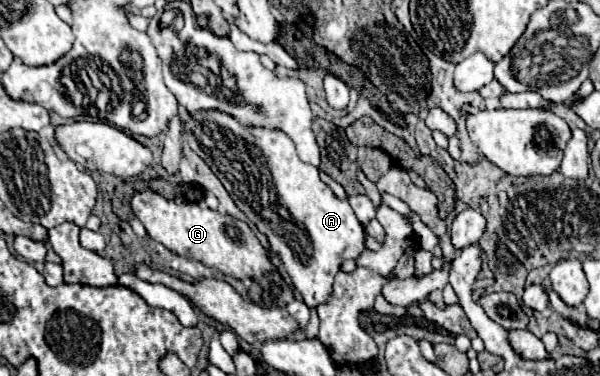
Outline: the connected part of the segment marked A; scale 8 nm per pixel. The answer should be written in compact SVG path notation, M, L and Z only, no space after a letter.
M217 110L197 112L185 124L187 142L195 154L199 154L213 174L221 180L233 202L239 210L267 236L271 250L279 254L287 274L291 276L293 286L301 292L307 306L319 306L327 302L331 294L333 276L341 268L341 262L347 258L359 258L367 248L367 232L355 218L347 200L339 200L327 184L319 180L315 166L309 166L299 160L295 144L285 132L269 128L243 128L233 116L227 116Z

